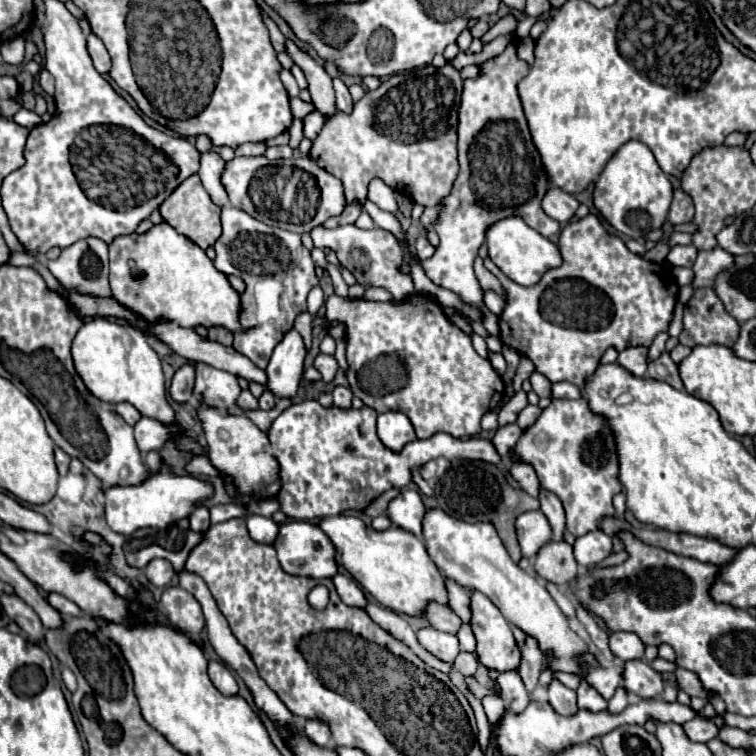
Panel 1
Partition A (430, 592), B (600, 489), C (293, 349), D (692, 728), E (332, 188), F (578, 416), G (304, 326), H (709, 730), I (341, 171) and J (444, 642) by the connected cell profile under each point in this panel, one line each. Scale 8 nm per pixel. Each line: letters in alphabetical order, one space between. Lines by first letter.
A
B F
C
D H
E
G
I
J

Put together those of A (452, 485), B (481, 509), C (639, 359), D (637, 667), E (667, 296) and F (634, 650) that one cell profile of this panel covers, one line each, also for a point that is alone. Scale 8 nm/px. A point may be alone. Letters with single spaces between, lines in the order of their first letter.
A B
C
D
E
F

